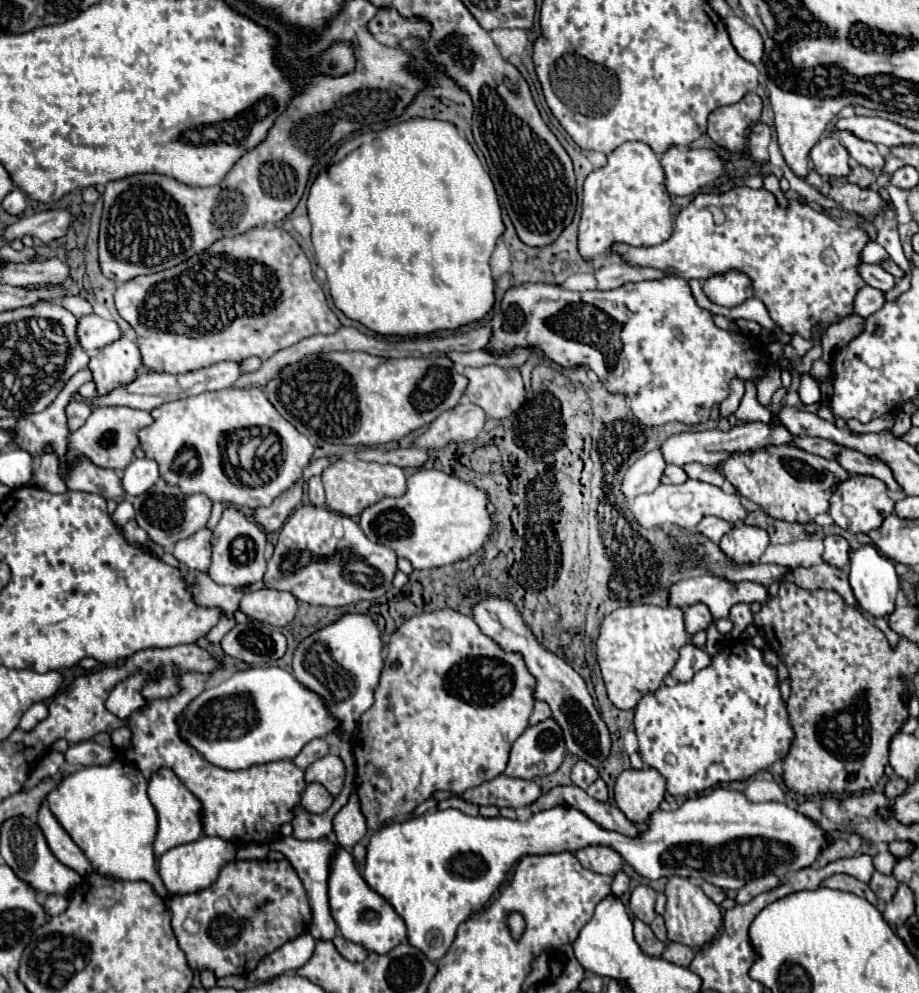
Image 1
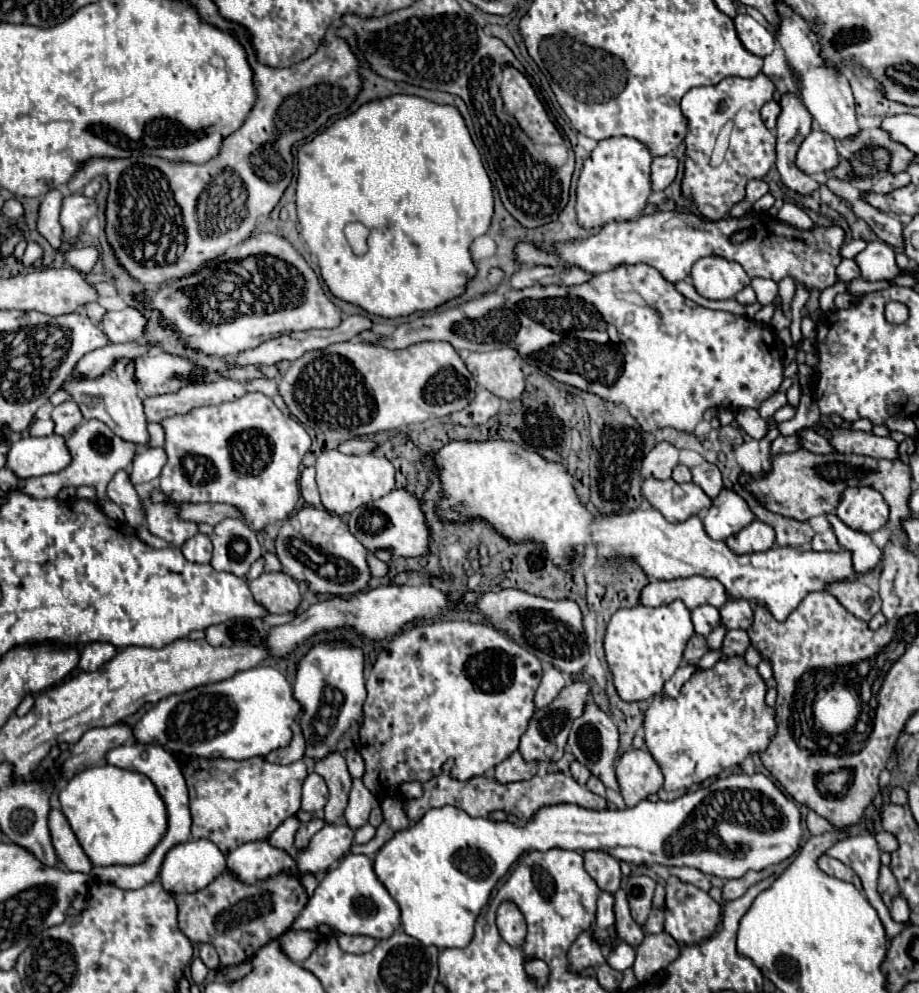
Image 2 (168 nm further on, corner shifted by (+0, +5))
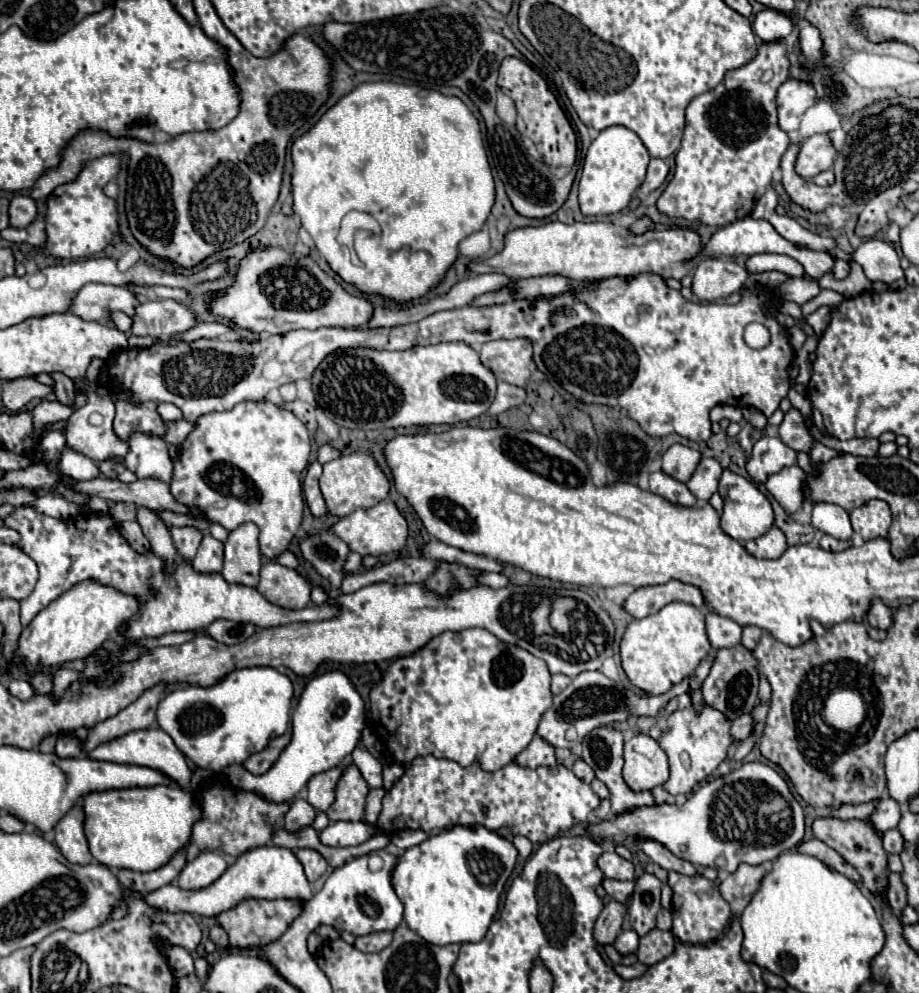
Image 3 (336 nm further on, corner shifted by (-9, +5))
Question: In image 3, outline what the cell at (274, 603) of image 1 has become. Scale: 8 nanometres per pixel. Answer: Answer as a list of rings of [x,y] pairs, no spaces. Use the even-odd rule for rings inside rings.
[[[266,561],[260,571],[258,591],[278,607],[304,609],[310,603],[310,585],[294,569]]]

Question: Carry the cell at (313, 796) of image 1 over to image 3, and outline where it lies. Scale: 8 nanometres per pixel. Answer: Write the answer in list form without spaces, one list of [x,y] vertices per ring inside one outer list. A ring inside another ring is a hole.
[[[342,767],[328,769],[324,773],[314,775],[308,781],[308,795],[306,801],[316,809],[316,811],[328,811],[328,807],[334,803],[334,791],[336,783],[342,775]]]

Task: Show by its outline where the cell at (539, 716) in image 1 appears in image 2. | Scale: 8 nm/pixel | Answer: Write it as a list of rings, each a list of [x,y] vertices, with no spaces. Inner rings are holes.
[[[545,667],[545,675],[541,679],[541,685],[537,689],[537,695],[535,695],[535,705],[537,707],[545,707],[549,705],[557,695],[559,691],[565,687],[565,677],[561,675],[561,671],[557,671],[555,667]]]

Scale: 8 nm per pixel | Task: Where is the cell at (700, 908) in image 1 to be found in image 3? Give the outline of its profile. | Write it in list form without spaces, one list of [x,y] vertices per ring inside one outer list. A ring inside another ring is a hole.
[[[670,871],[668,885],[672,887],[672,893],[674,893],[674,897],[672,897],[672,917],[674,917],[672,933],[682,943],[700,945],[700,943],[714,941],[714,939],[718,939],[718,935],[724,933],[724,929],[728,927],[728,923],[732,919],[732,911],[730,911],[730,905],[724,901],[724,897],[720,895],[714,881],[708,881],[706,877],[686,877],[686,875]]]

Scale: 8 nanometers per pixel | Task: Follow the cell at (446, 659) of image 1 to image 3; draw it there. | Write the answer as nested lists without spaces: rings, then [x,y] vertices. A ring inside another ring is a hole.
[[[464,629],[464,631],[444,631],[436,637],[432,637],[422,649],[418,649],[416,653],[412,655],[406,655],[406,657],[398,657],[394,659],[388,669],[384,671],[382,679],[372,687],[370,691],[370,719],[372,719],[372,725],[376,727],[374,731],[378,733],[378,739],[380,743],[384,745],[384,755],[388,751],[388,759],[402,765],[402,767],[408,767],[418,755],[428,755],[428,753],[434,753],[436,757],[446,757],[446,759],[452,759],[456,763],[460,763],[462,767],[468,767],[472,763],[480,763],[480,767],[484,771],[496,771],[496,769],[502,769],[504,765],[512,763],[514,757],[532,741],[532,737],[536,735],[536,727],[540,723],[540,717],[548,711],[548,707],[552,705],[552,693],[550,693],[550,671],[546,667],[546,663],[538,657],[534,657],[532,653],[528,653],[526,649],[522,647],[516,647],[516,645],[510,645],[510,643],[504,643],[500,641],[496,635],[492,635],[490,631],[486,629]]]

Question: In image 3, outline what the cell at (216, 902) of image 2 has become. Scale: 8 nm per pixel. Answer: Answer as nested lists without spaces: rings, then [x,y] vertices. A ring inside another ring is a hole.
[[[244,899],[236,907],[216,915],[214,919],[228,933],[230,947],[256,949],[256,947],[264,947],[264,945],[276,941],[300,913],[302,913],[302,903],[298,899],[272,899],[272,901],[268,901],[268,899]]]

